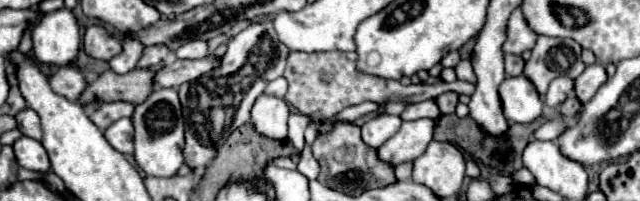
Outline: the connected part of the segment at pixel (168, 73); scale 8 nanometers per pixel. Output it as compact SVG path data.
M207 55L199 61L175 61L173 65L163 65L155 71L155 87L179 87L191 79L201 77L203 73L217 67L217 59Z

